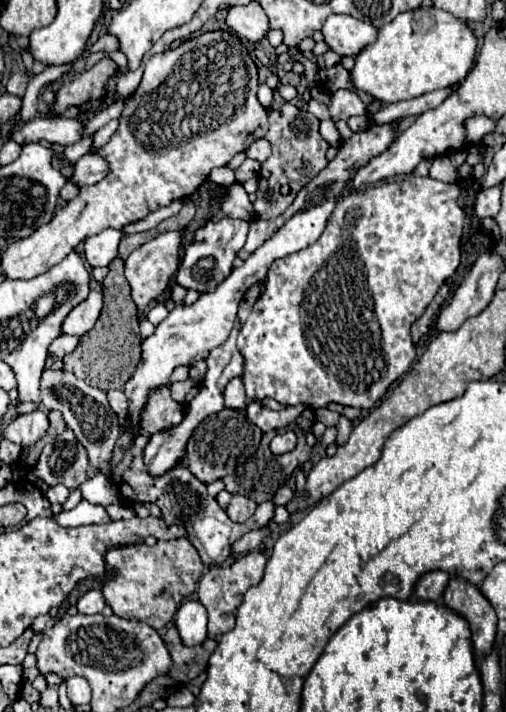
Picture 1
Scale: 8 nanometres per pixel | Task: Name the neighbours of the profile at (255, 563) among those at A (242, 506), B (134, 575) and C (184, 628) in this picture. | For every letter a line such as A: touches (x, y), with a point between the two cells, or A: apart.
A: apart
B: touches (199, 578)
C: touches (207, 614)

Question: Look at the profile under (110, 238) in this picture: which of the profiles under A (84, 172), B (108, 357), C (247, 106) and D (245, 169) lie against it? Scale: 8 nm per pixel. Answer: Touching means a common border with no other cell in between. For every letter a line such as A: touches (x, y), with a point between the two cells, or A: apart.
A: apart
B: touches (117, 251)
C: touches (100, 232)
D: apart

